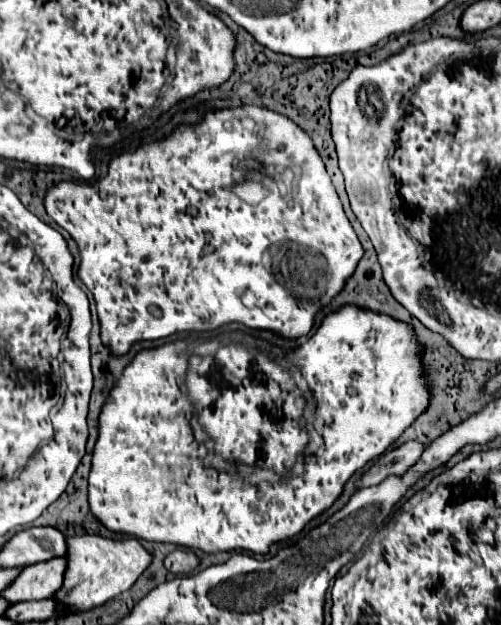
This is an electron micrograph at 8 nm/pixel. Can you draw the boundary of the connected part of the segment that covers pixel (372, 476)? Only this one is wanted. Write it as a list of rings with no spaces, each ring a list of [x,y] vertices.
[[[407,441],[387,453],[383,453],[381,457],[377,457],[373,461],[373,465],[361,473],[359,481],[355,483],[355,489],[363,489],[369,485],[379,485],[381,481],[385,481],[389,475],[405,475],[415,463],[417,459],[421,459],[421,453],[425,451],[425,445],[419,441]]]

